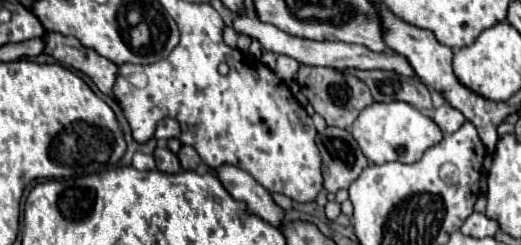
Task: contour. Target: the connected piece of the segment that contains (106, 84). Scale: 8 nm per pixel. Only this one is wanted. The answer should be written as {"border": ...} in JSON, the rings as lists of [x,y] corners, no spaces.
{"border":[[[46,32],[42,36],[44,54],[50,54],[64,66],[72,66],[94,80],[102,94],[112,96],[112,86],[116,80],[116,64],[108,58],[102,58],[94,50],[80,46],[76,38],[62,36],[58,32]]]}

